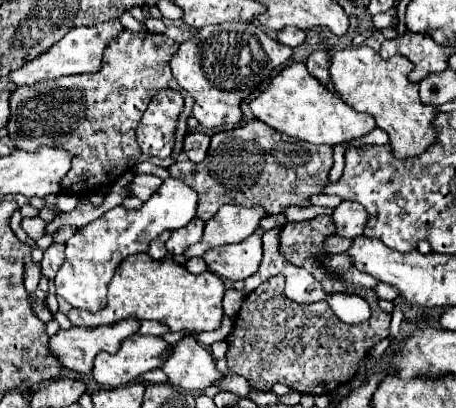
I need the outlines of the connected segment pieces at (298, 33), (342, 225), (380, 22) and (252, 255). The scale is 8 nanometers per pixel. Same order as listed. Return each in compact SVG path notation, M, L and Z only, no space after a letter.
M283 28L279 32L279 42L285 42L285 46L291 46L291 48L297 48L305 42L305 32L303 30L297 30L297 28Z
M345 200L341 206L335 208L333 220L335 220L339 236L357 238L357 236L363 236L367 214L365 214L365 208L361 204Z
M391 8L391 10L387 10L387 12L381 12L381 14L373 16L373 26L375 26L377 30L389 28L389 26L391 26L391 22L393 22L395 18L397 18L397 10L395 10L395 8Z
M251 234L239 244L229 244L221 248L207 250L203 254L203 260L207 262L209 272L221 276L223 280L245 280L253 276L261 264L261 236Z

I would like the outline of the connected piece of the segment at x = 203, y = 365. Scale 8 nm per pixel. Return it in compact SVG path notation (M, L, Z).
M185 338L175 344L161 370L169 376L169 384L185 390L205 390L223 378L215 368L213 356L195 338Z

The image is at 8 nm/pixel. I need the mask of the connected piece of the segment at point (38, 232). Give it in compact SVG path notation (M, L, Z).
M25 218L25 220L21 222L21 226L23 226L23 230L27 232L27 236L33 238L33 240L41 238L41 236L47 232L47 224L45 224L41 218Z

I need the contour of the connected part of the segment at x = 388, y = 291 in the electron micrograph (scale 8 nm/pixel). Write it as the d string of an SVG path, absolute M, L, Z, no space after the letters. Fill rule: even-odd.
M381 282L379 286L375 286L375 294L377 294L377 298L383 298L383 300L391 300L393 302L399 296L399 290L395 286L391 286L391 284Z

